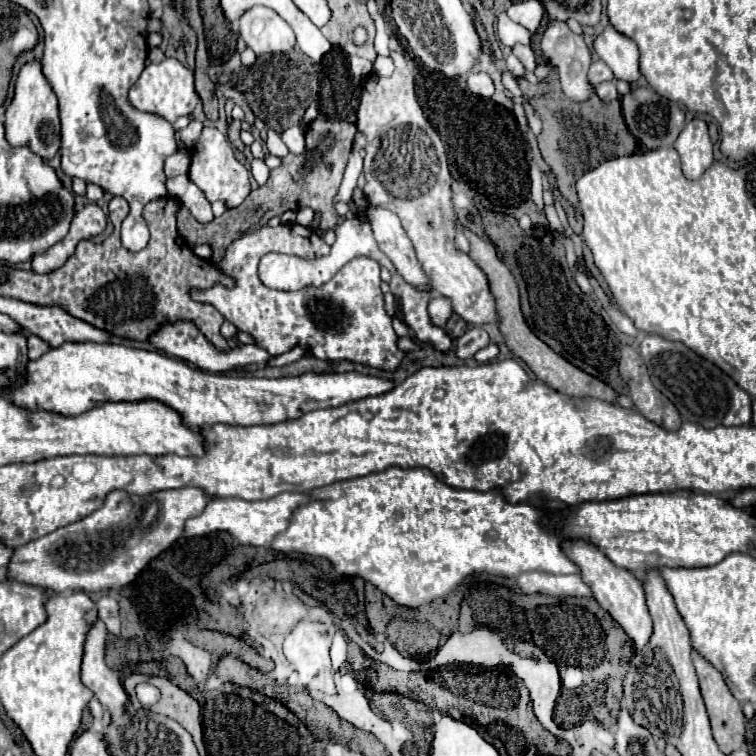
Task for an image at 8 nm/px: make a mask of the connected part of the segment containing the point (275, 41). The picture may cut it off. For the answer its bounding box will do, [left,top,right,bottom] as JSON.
[234,6,296,56]

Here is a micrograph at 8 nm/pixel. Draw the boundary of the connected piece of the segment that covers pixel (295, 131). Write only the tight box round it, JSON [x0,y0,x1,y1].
[280,126,304,154]

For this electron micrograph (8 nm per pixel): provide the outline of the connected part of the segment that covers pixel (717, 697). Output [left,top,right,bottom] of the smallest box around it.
[692,650,746,754]

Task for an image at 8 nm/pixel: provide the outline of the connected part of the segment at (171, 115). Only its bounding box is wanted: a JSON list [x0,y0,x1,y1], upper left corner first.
[128,58,198,122]

